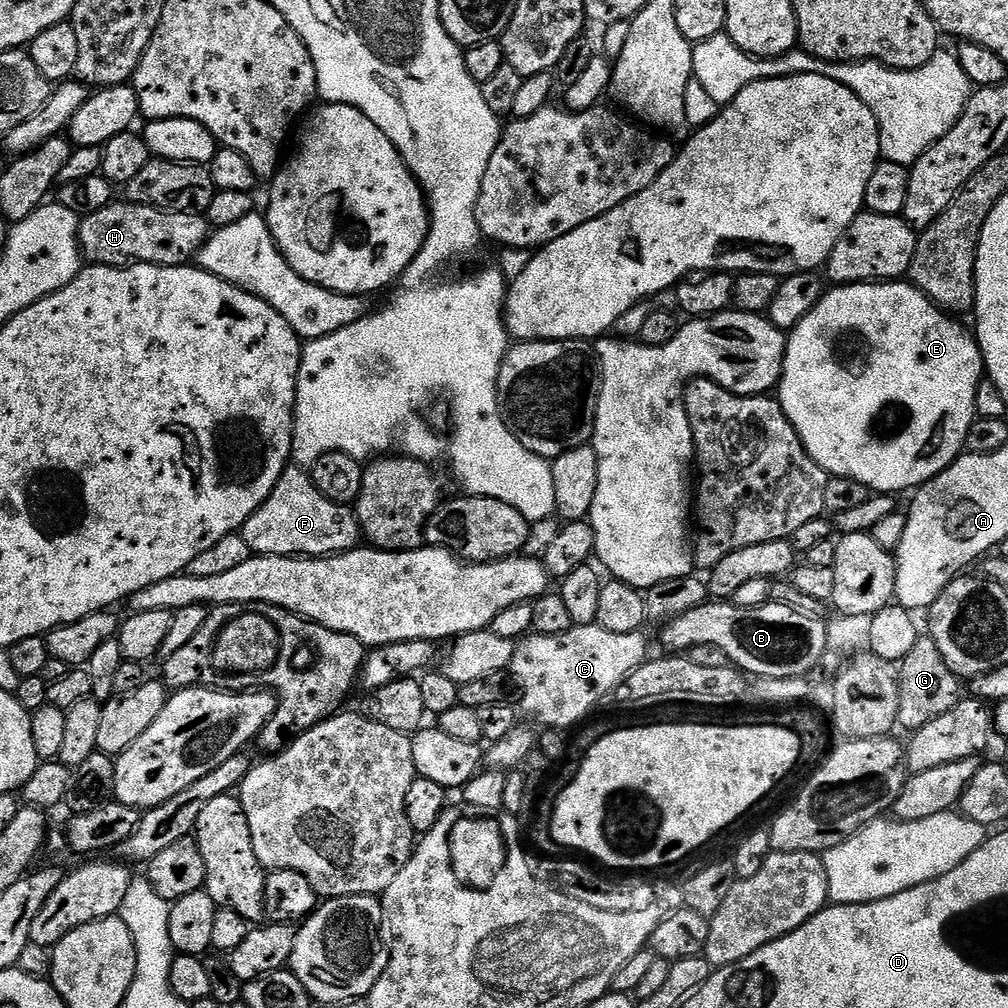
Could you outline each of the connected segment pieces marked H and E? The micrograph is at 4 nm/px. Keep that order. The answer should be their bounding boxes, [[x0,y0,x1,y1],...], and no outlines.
[[80,202,210,268],[778,282,985,494]]

